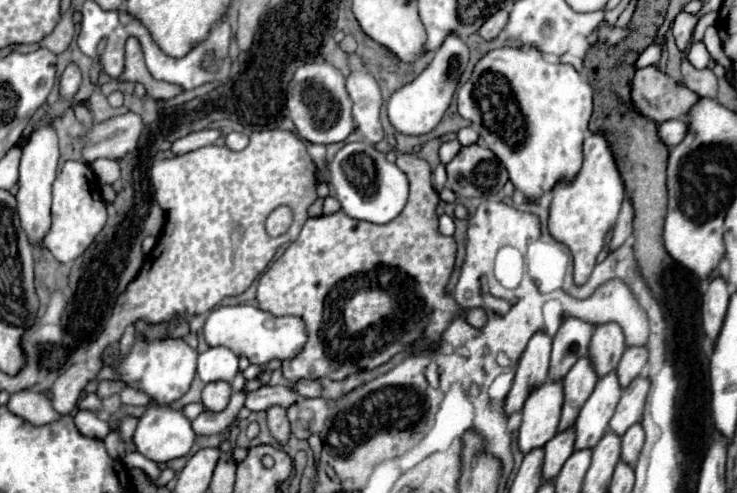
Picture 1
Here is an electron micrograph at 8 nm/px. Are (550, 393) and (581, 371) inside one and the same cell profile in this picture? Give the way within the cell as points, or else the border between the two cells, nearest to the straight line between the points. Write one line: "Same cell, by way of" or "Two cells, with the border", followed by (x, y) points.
Two cells, with the border (559, 431), (558, 426), (559, 421), (561, 420), (562, 406), (564, 403), (562, 379)

